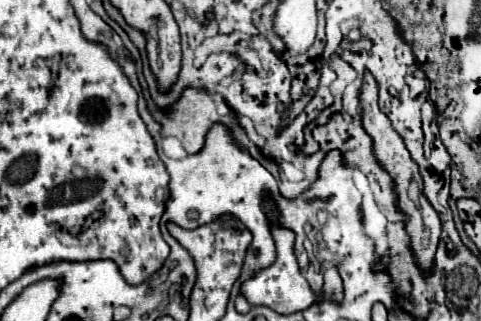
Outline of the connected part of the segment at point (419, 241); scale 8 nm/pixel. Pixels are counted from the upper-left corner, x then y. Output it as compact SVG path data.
M365 70L365 80L363 80L363 88L361 88L361 106L363 106L363 126L375 142L373 150L377 154L377 160L393 176L395 188L397 188L397 194L399 194L397 204L409 216L407 232L411 236L411 248L415 252L415 258L417 258L421 270L429 272L429 268L433 266L435 248L437 248L437 242L439 242L439 236L441 236L441 220L439 220L439 214L431 208L431 204L423 196L423 180L421 180L421 174L419 174L419 166L411 160L411 154L407 152L407 146L405 146L403 138L395 132L391 120L387 120L387 116L383 116L383 112L379 108L379 84L369 70Z

